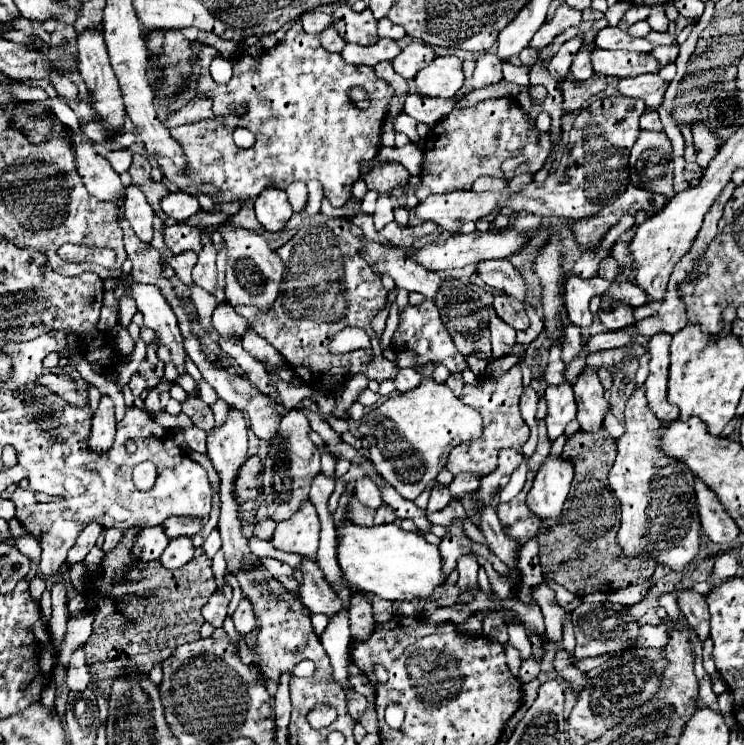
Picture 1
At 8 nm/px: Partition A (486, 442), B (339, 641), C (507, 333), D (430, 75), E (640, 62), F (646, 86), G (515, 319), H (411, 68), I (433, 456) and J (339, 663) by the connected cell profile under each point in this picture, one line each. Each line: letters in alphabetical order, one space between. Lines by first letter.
A
B J
C
D
E
F
G
H
I

